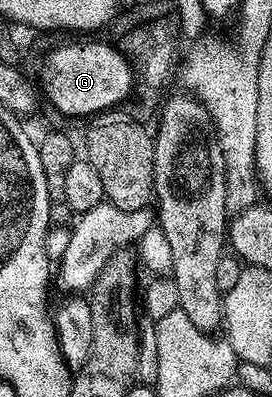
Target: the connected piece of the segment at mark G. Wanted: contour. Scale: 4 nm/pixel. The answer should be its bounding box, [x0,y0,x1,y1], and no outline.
[41,41,134,117]

